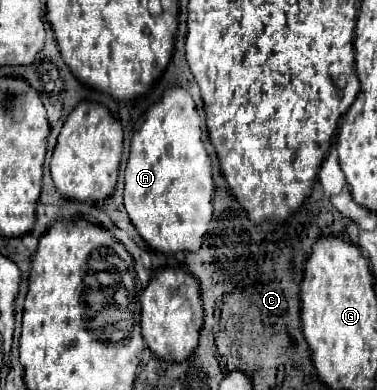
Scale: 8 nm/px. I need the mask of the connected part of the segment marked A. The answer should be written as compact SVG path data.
M169 87L161 99L145 111L145 123L131 139L131 153L125 167L125 209L147 245L155 251L175 253L175 251L197 251L201 239L207 233L207 223L211 219L213 195L213 177L211 177L211 159L201 141L199 117L191 95L183 87Z

